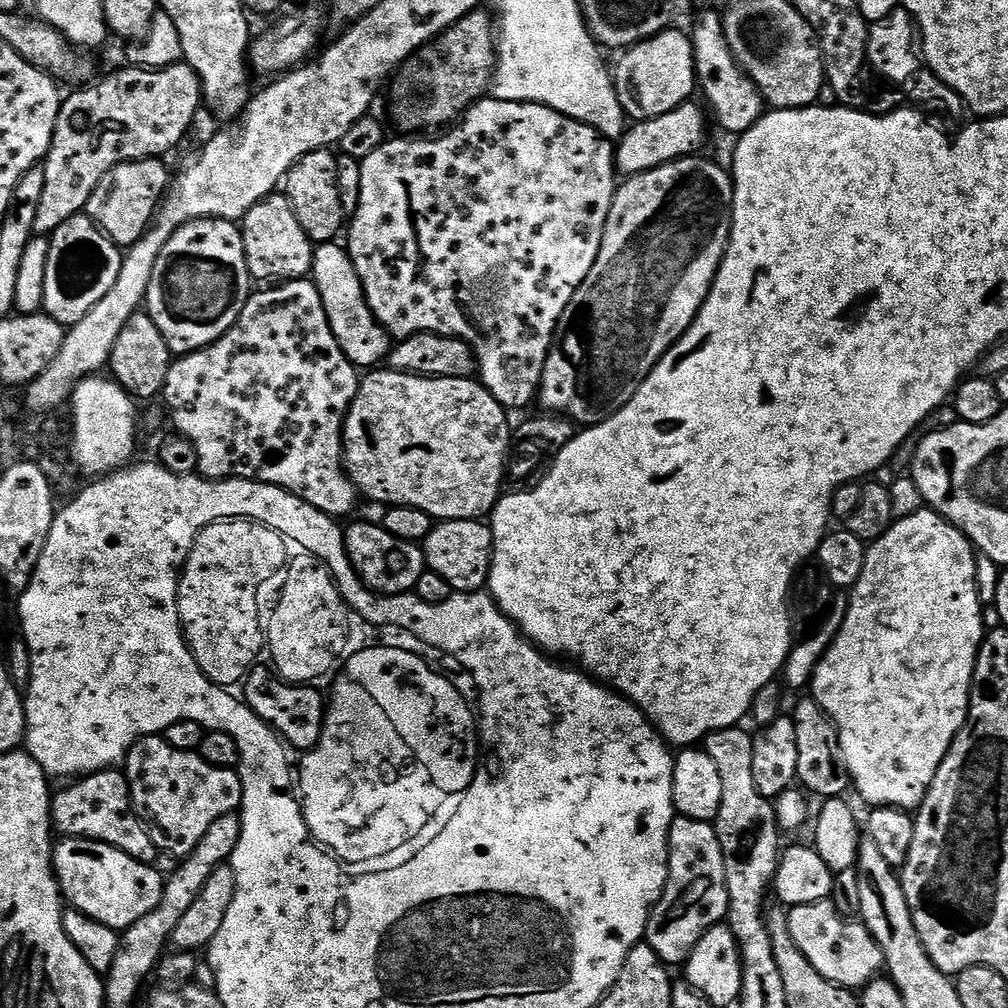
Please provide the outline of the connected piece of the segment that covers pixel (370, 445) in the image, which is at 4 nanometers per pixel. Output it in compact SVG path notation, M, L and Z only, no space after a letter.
M372 370L361 379L354 402L348 407L348 415L344 417L344 470L352 479L357 493L379 506L414 506L414 510L422 510L430 514L433 521L442 520L478 520L487 517L496 507L496 501L502 495L502 485L506 479L506 461L508 445L512 442L513 429L508 428L509 413L496 401L494 394L484 389L484 385L476 378L434 378L433 376L411 376L409 372L393 372L391 370Z

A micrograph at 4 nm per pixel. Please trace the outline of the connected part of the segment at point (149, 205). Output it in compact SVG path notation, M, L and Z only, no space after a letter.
M163 159L131 160L116 164L90 194L86 215L105 232L121 250L127 250L144 237L155 221L156 213L170 188L168 168Z

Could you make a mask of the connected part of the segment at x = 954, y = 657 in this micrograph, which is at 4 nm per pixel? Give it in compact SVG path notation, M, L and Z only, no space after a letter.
M927 506L908 517L897 519L890 526L890 530L886 530L886 534L882 534L877 540L867 545L867 550L866 562L862 566L862 578L858 578L856 585L850 589L845 621L842 622L841 629L838 630L832 644L817 664L810 683L810 691L812 690L810 696L818 702L818 706L822 706L822 710L831 718L838 730L838 742L846 758L848 779L854 792L856 788L857 794L872 808L916 810L926 798L934 782L934 774L938 774L938 766L942 766L942 758L946 758L954 738L960 733L968 717L976 656L980 653L980 646L986 635L985 609L978 598L976 585L977 553L971 542L953 524L949 524L947 520Z

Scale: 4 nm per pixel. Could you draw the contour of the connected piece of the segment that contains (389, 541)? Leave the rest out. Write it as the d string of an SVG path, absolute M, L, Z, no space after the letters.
M379 523L347 525L344 528L344 549L364 587L381 596L411 593L418 578L422 578L426 571L423 547L420 544L402 542L402 538L394 538L394 534L390 534Z

